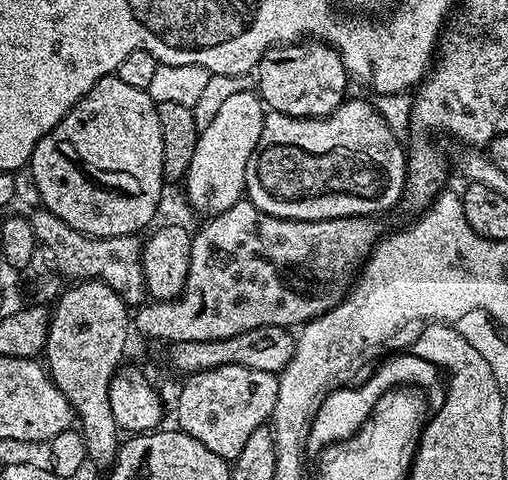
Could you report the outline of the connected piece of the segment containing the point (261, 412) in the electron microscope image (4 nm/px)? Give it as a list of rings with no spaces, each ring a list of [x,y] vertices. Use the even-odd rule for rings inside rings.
[[[220,364],[211,370],[195,372],[184,377],[185,385],[177,396],[177,424],[180,431],[185,432],[195,442],[203,442],[207,450],[219,454],[226,462],[236,460],[239,450],[247,446],[247,438],[255,434],[255,430],[266,427],[270,423],[275,402],[279,398],[278,373],[267,370],[251,370],[251,366]]]

